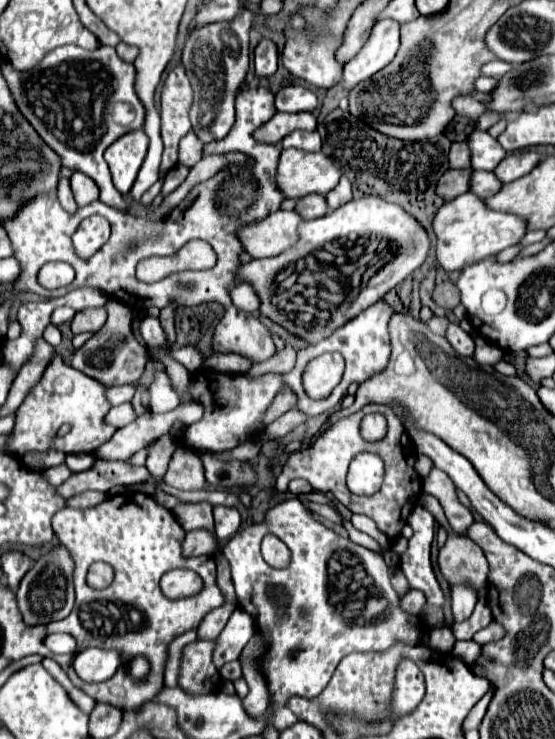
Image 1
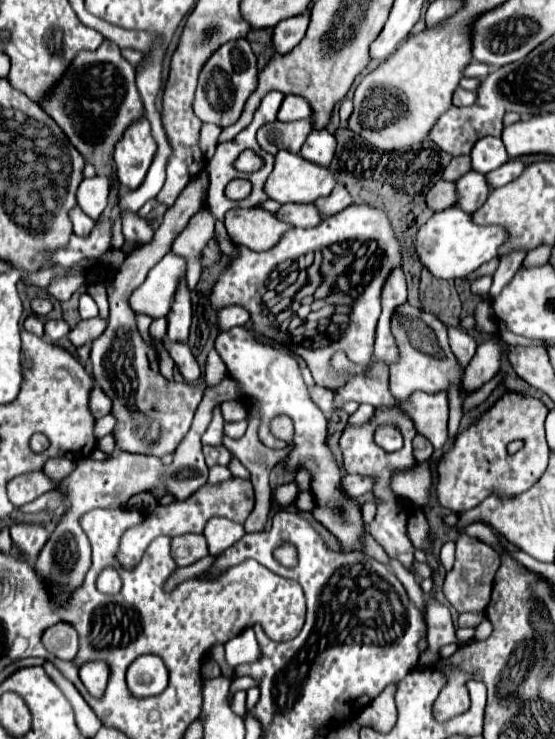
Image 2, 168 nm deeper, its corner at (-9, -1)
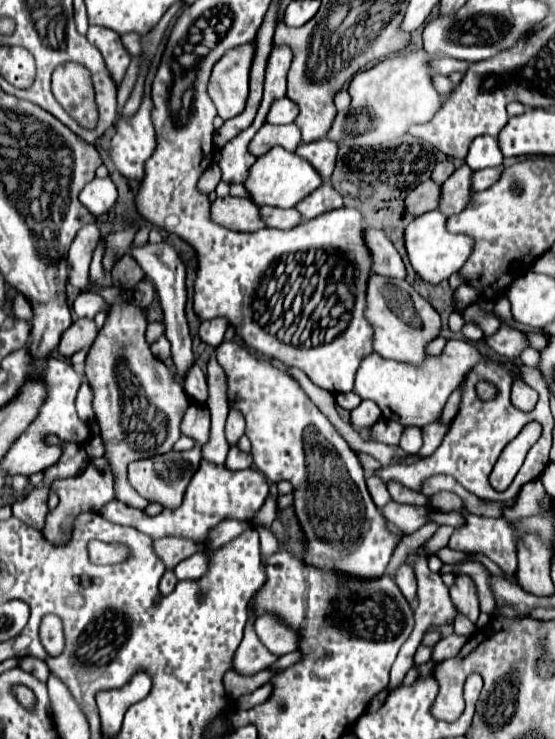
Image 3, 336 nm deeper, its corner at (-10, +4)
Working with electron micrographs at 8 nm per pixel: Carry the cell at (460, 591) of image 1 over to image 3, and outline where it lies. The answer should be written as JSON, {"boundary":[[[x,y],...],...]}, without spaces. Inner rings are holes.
{"boundary":[[[458,614],[456,622],[454,622],[454,634],[470,638],[470,636],[474,634],[474,630],[476,630],[476,628],[474,628],[474,624],[472,624],[464,614]]]}

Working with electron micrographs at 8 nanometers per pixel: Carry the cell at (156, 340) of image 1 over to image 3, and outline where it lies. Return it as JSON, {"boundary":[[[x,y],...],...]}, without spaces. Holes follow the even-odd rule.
{"boundary":[[[198,366],[190,368],[190,372],[186,376],[186,382],[184,382],[184,390],[186,390],[186,394],[188,394],[188,398],[192,402],[206,404],[206,400],[208,400],[208,384],[206,384],[204,372]]]}

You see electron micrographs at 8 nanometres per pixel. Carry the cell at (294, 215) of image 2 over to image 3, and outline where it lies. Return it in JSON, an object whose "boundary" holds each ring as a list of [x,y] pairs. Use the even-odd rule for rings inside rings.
{"boundary":[[[264,206],[260,210],[260,216],[262,216],[262,222],[264,222],[266,228],[280,228],[280,230],[288,230],[288,228],[292,228],[292,226],[302,222],[298,210],[294,210],[294,208],[282,210],[282,208]]]}

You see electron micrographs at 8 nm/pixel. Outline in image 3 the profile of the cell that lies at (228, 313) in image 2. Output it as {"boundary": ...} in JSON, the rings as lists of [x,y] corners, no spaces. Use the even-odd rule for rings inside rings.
{"boundary":[[[214,318],[214,320],[206,320],[200,324],[200,330],[198,330],[198,336],[204,344],[210,344],[210,346],[218,346],[222,344],[222,338],[224,338],[224,332],[228,328],[228,322],[222,320],[222,318]]]}

